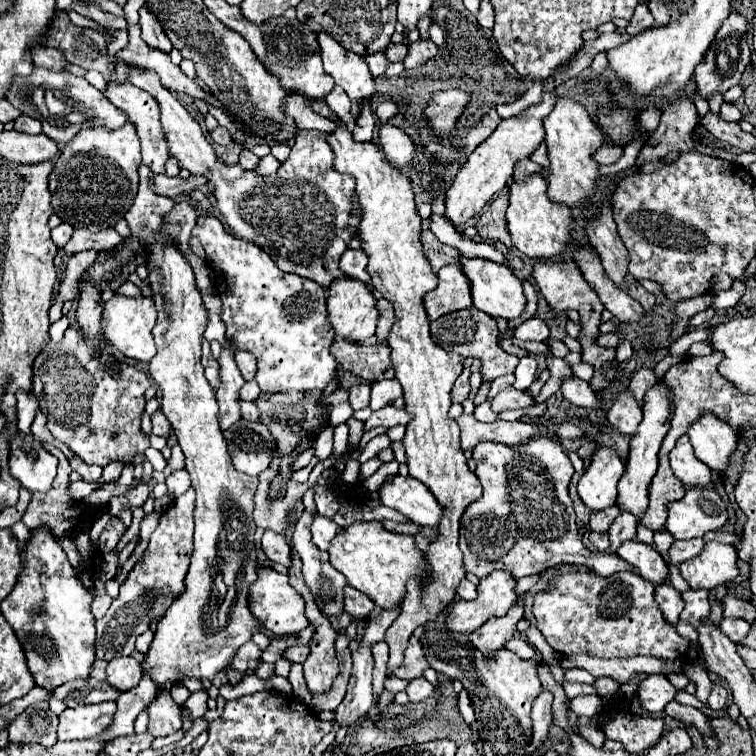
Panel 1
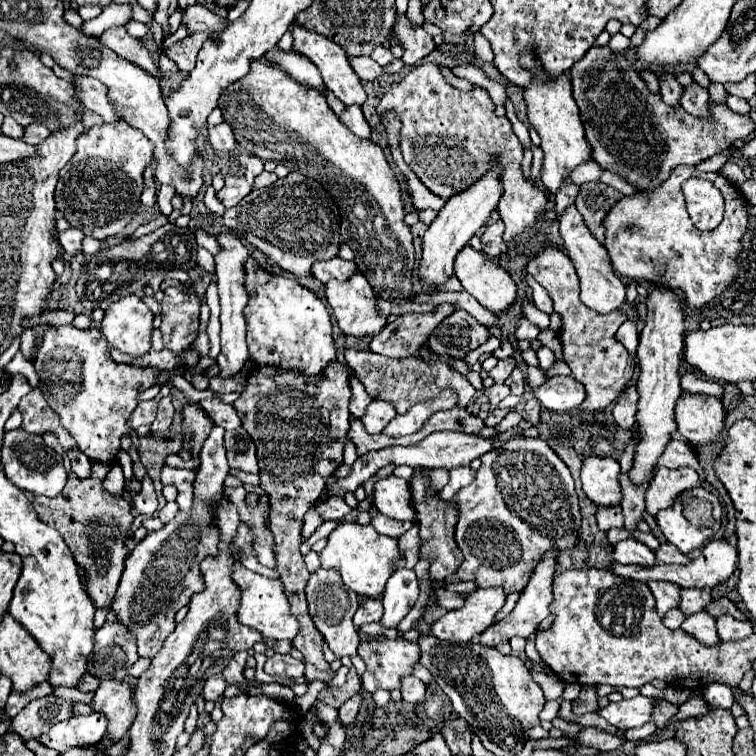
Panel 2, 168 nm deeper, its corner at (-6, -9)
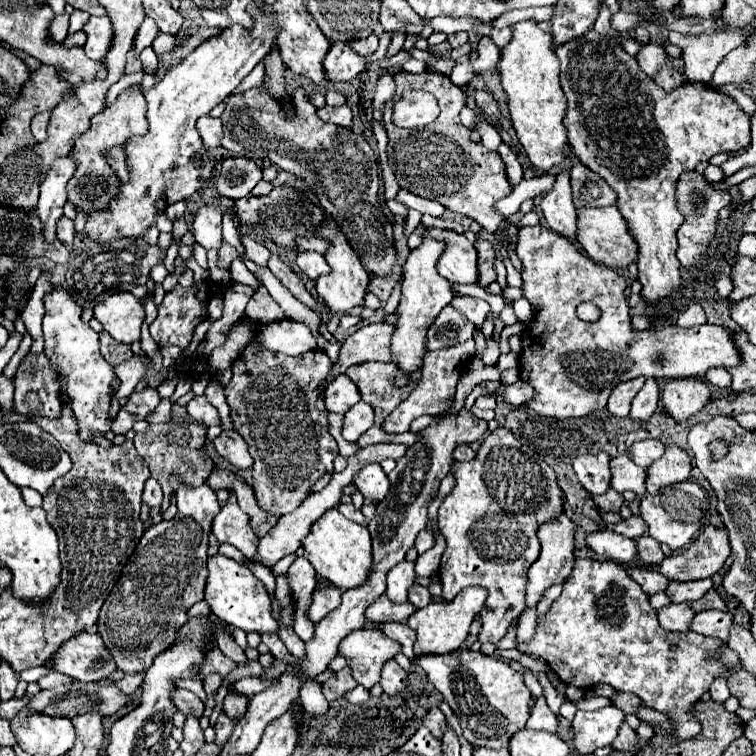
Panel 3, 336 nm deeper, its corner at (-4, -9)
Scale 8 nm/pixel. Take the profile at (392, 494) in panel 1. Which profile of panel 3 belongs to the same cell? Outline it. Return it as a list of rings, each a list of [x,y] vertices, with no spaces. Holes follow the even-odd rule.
[[[369,464],[355,474],[355,486],[367,500],[383,500],[389,492],[389,480],[387,474],[379,464]]]

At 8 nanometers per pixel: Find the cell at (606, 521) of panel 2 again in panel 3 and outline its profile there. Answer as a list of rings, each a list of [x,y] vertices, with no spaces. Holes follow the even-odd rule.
[[[609,488],[605,494],[601,496],[593,496],[593,502],[601,508],[601,510],[613,510],[613,512],[619,512],[619,508],[623,506],[623,496],[619,492],[615,492],[613,488]]]

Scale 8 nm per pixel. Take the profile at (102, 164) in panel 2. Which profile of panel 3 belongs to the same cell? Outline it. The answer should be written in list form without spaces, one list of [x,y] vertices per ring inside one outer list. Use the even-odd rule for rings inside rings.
[[[139,84],[125,88],[113,104],[109,104],[101,114],[97,114],[91,120],[91,128],[75,140],[73,158],[79,162],[79,166],[67,184],[67,194],[69,194],[69,200],[77,206],[77,210],[89,212],[93,208],[105,208],[107,202],[115,196],[115,192],[119,190],[119,178],[115,170],[109,166],[105,158],[105,150],[113,146],[123,146],[135,134],[137,136],[147,134],[145,96]]]

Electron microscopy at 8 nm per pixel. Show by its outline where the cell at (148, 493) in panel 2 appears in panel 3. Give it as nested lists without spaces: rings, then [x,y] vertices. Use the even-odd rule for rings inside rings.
[[[149,478],[145,482],[145,490],[143,490],[143,502],[147,506],[151,506],[151,510],[157,510],[163,502],[163,492],[161,492],[161,486],[155,478]]]

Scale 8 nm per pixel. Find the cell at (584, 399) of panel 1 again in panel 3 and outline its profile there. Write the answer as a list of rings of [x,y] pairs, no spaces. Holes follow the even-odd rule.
[[[517,380],[515,384],[511,384],[511,386],[507,386],[507,388],[503,390],[503,400],[505,400],[507,404],[513,404],[513,406],[521,406],[521,404],[525,404],[529,398],[533,398],[533,388],[531,388],[529,384],[521,382],[521,380]]]

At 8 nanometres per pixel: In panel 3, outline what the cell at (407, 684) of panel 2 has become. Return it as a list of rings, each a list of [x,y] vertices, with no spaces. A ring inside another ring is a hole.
[[[385,662],[383,670],[381,670],[381,688],[385,694],[389,696],[395,696],[399,690],[405,688],[405,682],[407,682],[407,672],[395,662]]]

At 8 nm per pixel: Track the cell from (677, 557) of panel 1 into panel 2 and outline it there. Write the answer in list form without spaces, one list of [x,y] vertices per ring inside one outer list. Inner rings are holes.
[[[661,544],[661,548],[655,552],[655,556],[659,562],[665,562],[665,564],[681,564],[683,566],[683,564],[691,562],[681,550],[673,548],[671,544]]]

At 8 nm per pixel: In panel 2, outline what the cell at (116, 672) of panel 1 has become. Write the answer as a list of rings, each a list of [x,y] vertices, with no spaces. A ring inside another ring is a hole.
[[[113,678],[101,680],[101,686],[93,694],[91,704],[95,712],[107,714],[109,718],[107,734],[109,738],[113,738],[113,742],[119,742],[127,734],[133,722],[133,714],[137,714],[137,706],[133,706],[131,686],[125,680],[123,682],[117,682]]]

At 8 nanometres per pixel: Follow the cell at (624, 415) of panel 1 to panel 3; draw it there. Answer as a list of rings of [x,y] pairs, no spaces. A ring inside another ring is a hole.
[[[635,378],[631,382],[621,382],[619,386],[615,386],[615,390],[611,392],[611,398],[607,402],[607,410],[615,416],[629,416],[631,400],[635,398],[635,394],[643,386],[643,382],[645,382],[643,378]]]

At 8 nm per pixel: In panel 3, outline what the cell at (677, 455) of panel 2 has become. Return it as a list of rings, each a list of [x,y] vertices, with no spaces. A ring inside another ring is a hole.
[[[641,440],[641,442],[633,442],[631,448],[627,448],[627,456],[631,456],[631,460],[641,466],[641,468],[649,468],[651,462],[655,462],[661,454],[663,454],[665,446],[661,440]]]

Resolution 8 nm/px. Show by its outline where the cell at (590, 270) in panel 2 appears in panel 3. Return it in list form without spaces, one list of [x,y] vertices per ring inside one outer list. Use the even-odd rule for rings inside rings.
[[[563,170],[555,176],[555,186],[549,190],[541,200],[541,212],[545,214],[547,226],[567,236],[569,240],[575,240],[577,232],[577,210],[571,200],[571,184],[569,184],[569,170]]]

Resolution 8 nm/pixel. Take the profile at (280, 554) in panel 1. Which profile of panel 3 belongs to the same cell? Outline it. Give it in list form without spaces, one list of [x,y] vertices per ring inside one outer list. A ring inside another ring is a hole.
[[[231,494],[227,506],[221,508],[221,512],[215,516],[215,522],[211,524],[213,534],[219,542],[229,542],[237,550],[241,550],[245,556],[257,554],[257,542],[259,538],[247,524],[247,514],[237,506],[237,498]]]

